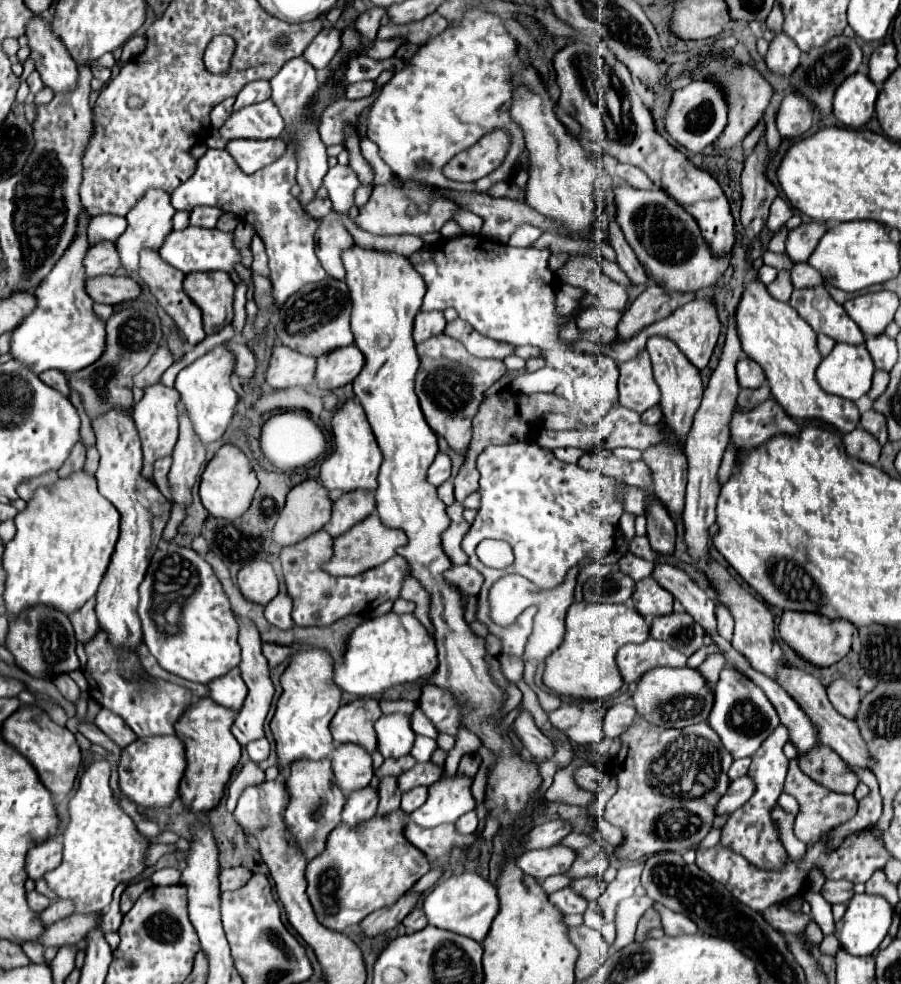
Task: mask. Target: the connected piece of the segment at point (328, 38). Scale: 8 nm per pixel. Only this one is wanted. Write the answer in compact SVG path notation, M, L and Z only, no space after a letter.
M323 28L311 40L311 44L305 48L303 58L317 70L319 78L325 76L325 66L329 64L333 54L337 52L339 40L341 40L341 32L339 30L335 30L335 28Z

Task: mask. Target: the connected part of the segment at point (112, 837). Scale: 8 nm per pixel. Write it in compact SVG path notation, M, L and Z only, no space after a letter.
M93 762L79 780L79 790L69 802L69 824L63 832L63 862L43 878L59 900L71 900L75 914L97 914L111 904L113 890L125 880L137 878L143 866L143 854L149 846L133 820L113 802L109 788L109 764Z

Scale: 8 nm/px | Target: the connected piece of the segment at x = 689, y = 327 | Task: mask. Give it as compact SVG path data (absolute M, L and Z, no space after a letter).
M695 298L695 300L687 302L685 306L677 308L675 312L671 312L667 318L663 318L663 320L659 320L659 322L655 322L643 330L649 334L649 338L654 335L673 336L673 342L689 358L689 362L697 370L703 370L709 364L709 358L711 358L713 348L717 344L721 322L717 318L717 310L715 310L715 304L711 300Z

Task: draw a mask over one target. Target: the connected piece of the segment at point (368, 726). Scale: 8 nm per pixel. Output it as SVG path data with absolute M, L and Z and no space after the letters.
M357 698L355 702L341 706L331 720L331 734L337 744L357 744L367 754L377 748L375 722L383 716L381 706L373 698Z

